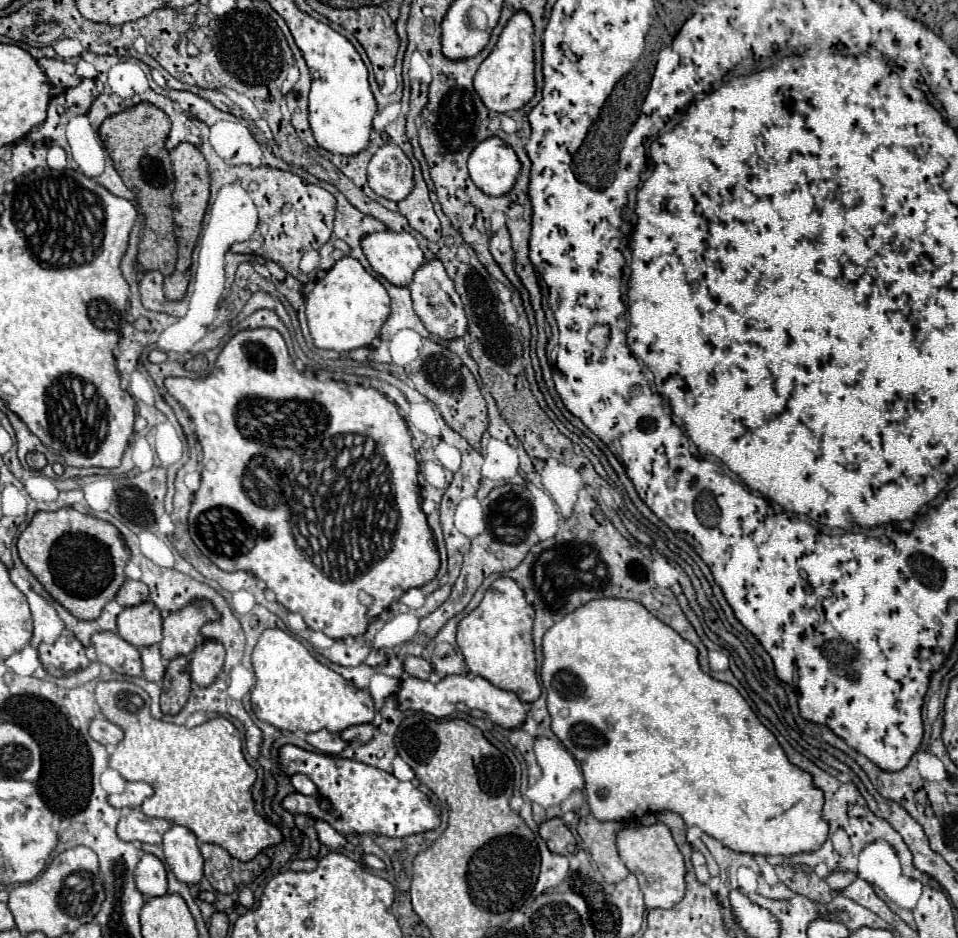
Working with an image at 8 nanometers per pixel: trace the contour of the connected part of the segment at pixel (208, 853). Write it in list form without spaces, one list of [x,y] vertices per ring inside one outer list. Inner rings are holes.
[[[202,844],[200,852],[204,856],[204,878],[218,894],[232,894],[236,888],[250,884],[254,876],[258,878],[270,866],[266,854],[258,854],[250,862],[240,862],[216,844]]]

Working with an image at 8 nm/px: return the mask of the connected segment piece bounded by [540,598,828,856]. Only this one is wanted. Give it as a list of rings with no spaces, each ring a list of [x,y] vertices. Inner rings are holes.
[[[598,598],[582,604],[582,608],[576,608],[574,612],[566,614],[558,624],[554,624],[546,634],[542,642],[542,668],[540,678],[548,694],[548,712],[552,716],[552,732],[560,738],[564,748],[574,754],[574,758],[580,762],[584,782],[586,782],[586,796],[588,806],[594,818],[602,822],[624,822],[630,818],[642,818],[644,814],[656,814],[656,812],[676,812],[684,818],[686,826],[698,826],[708,836],[720,840],[724,846],[732,848],[734,852],[744,854],[800,854],[818,850],[822,842],[828,836],[828,822],[822,820],[822,804],[824,796],[818,788],[814,788],[812,778],[808,772],[796,768],[788,762],[784,750],[780,748],[776,736],[760,724],[748,702],[738,694],[738,690],[726,682],[718,682],[704,674],[698,664],[698,650],[678,636],[670,626],[666,626],[662,620],[652,616],[642,604],[634,600],[620,600],[620,598]]]

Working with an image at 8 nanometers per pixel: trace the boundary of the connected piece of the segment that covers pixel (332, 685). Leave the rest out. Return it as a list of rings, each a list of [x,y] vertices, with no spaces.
[[[270,628],[270,630],[262,632],[262,636],[258,638],[258,644],[254,646],[254,652],[252,652],[252,666],[254,666],[254,674],[256,674],[256,688],[252,692],[252,710],[260,720],[276,726],[278,730],[318,732],[318,730],[326,728],[328,732],[340,734],[348,726],[366,724],[366,722],[374,720],[376,708],[374,708],[374,700],[372,700],[370,692],[352,686],[340,674],[336,674],[328,666],[320,664],[294,636],[290,636],[284,630]]]

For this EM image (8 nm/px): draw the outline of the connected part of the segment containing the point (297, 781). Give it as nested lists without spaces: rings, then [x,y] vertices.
[[[292,776],[290,782],[296,788],[296,792],[300,792],[304,796],[318,796],[316,786],[314,786],[314,782],[308,776]]]

